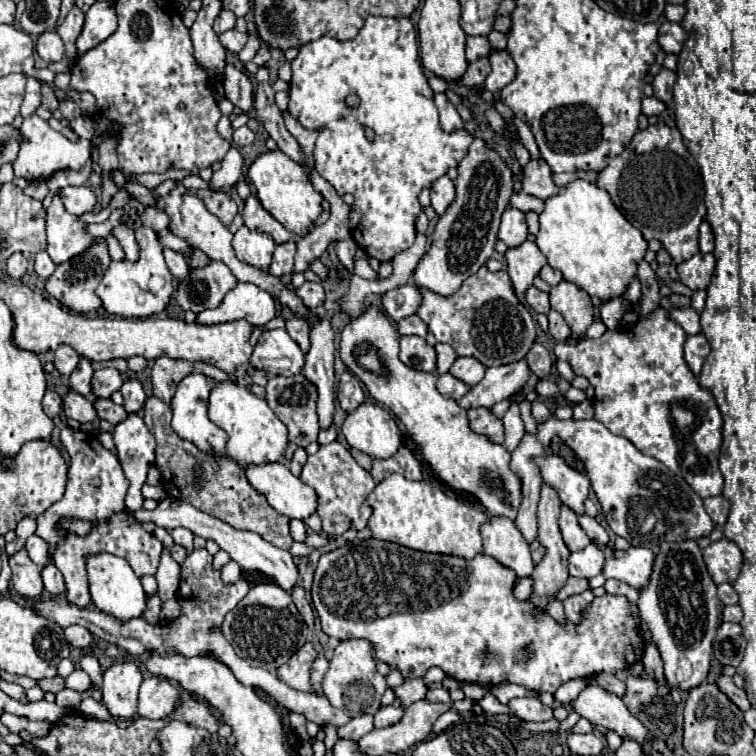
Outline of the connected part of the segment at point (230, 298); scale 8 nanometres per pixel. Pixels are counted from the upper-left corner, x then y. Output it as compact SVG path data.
M237 282L237 286L225 294L223 304L213 310L203 310L197 316L197 322L223 324L243 318L253 326L261 326L267 324L273 316L275 316L275 306L269 292L265 292L255 284Z

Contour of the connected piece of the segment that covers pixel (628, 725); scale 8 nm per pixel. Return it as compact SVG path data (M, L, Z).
M589 684L585 690L581 690L573 700L573 710L595 726L615 730L621 738L633 738L639 744L649 742L647 728L627 710L625 702L601 686Z

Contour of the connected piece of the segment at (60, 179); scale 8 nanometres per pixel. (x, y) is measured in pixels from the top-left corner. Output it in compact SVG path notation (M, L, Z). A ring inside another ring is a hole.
M89 159L87 164L77 172L69 169L60 170L47 179L50 194L42 201L44 209L50 206L54 193L57 193L60 189L66 186L85 184L90 176L92 163L92 160Z

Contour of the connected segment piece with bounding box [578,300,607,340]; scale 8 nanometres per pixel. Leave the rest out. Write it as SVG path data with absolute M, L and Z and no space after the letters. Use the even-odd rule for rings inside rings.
M606 300L601 301L602 303L598 306L595 307L595 312L594 312L594 318L595 320L593 323L589 326L587 331L585 332L584 336L578 340L581 340L583 338L599 338L603 335L603 333L607 330L606 326L603 324L603 322L600 320L600 308L602 307L603 304L607 303Z

